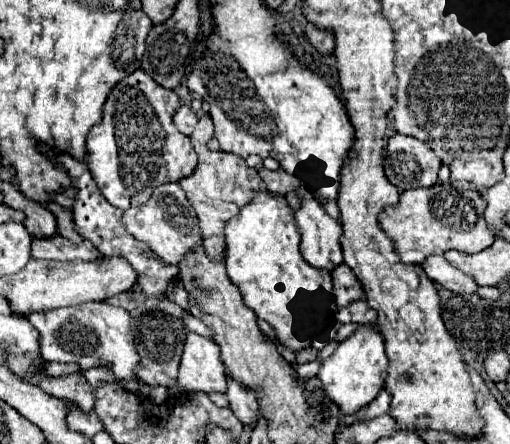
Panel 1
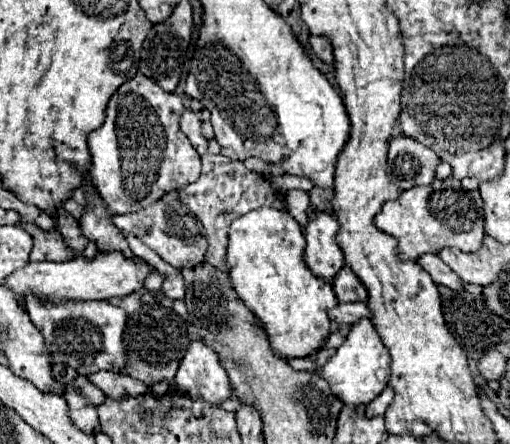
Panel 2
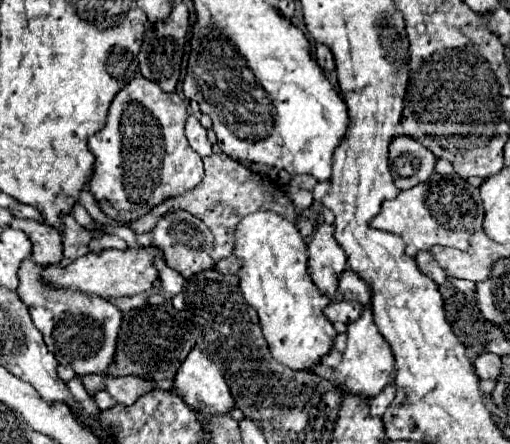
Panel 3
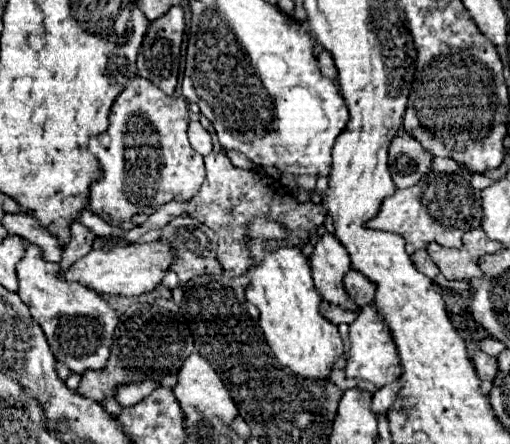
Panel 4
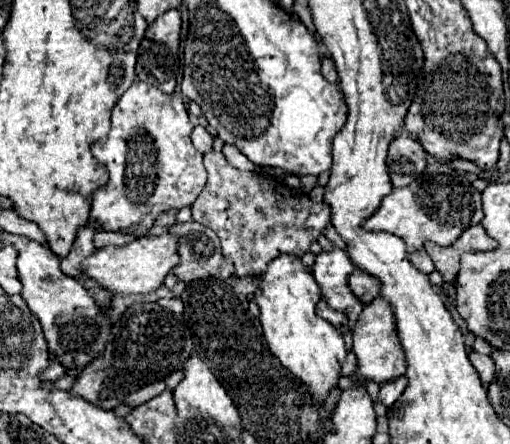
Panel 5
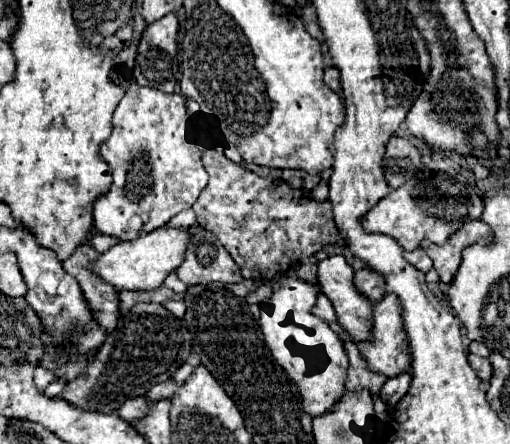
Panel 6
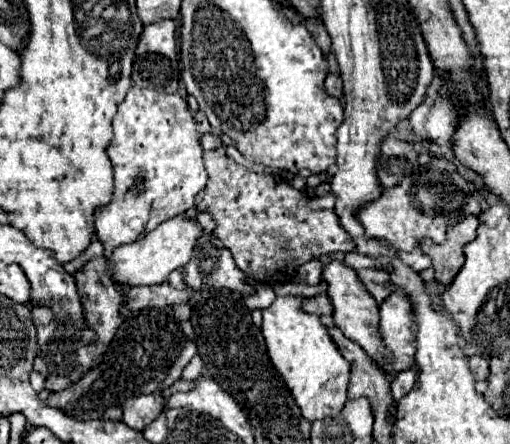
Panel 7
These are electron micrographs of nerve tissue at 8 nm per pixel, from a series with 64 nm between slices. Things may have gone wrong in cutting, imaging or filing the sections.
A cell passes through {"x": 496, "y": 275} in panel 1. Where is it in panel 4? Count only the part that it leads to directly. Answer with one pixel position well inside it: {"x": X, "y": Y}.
{"x": 462, "y": 264}

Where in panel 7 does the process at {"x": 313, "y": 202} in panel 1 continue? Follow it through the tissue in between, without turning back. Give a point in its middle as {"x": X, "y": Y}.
{"x": 355, "y": 312}

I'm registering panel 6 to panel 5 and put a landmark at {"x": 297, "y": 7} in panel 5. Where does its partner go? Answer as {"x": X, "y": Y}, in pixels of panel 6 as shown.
{"x": 297, "y": 7}

